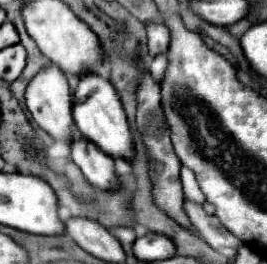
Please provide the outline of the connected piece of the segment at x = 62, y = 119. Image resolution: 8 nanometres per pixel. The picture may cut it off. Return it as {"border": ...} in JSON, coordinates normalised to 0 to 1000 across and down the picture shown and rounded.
{"border":[[[191,246],[191,254],[146,269],[146,284],[131,284],[131,299],[109,314],[94,375],[101,375],[101,413],[116,420],[124,451],[139,458],[139,473],[154,489],[169,489],[199,527],[236,534],[251,549],[273,534],[273,473],[281,473],[273,436],[266,436],[273,337],[258,322],[251,284],[236,269],[221,269],[221,254]]]}

